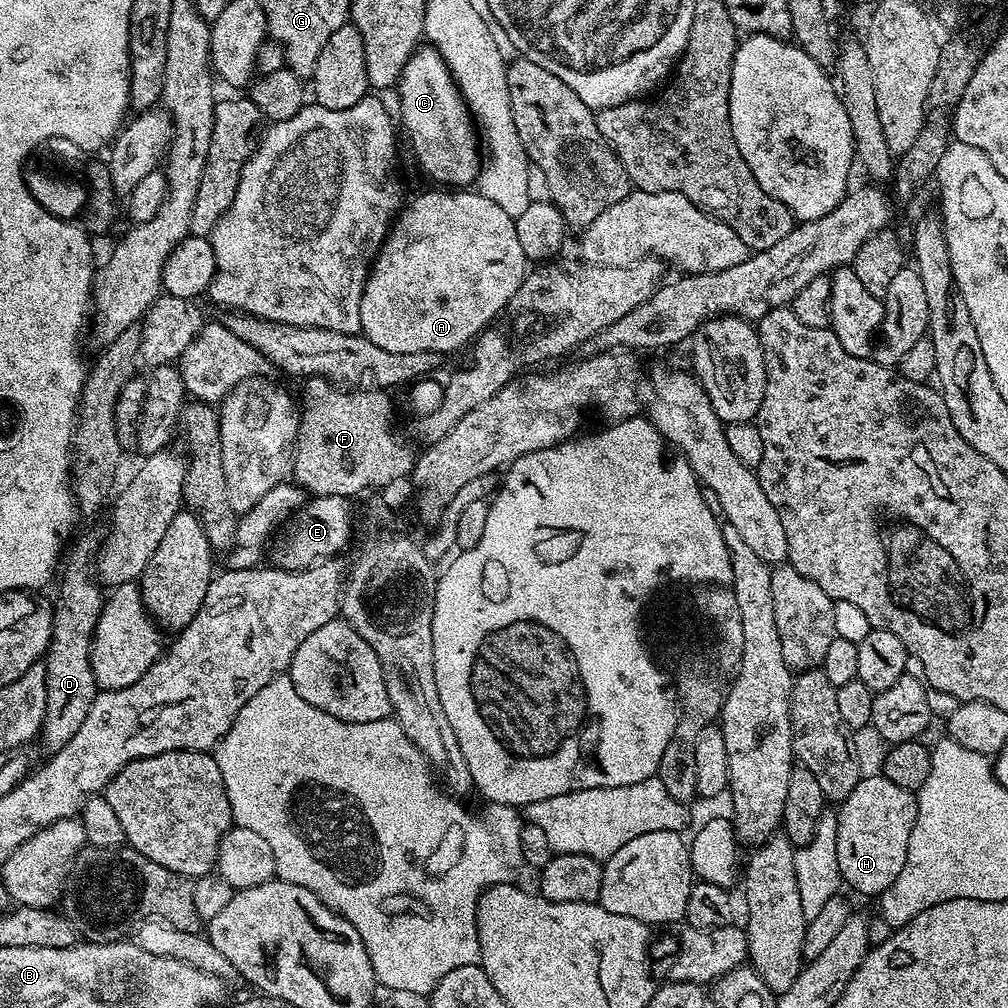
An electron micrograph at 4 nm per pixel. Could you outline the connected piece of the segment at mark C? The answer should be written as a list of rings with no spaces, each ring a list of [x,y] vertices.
[[[421,46],[406,62],[400,75],[398,93],[400,92],[400,120],[412,139],[412,152],[420,163],[420,168],[432,180],[437,180],[437,185],[451,186],[456,190],[464,190],[477,183],[482,167],[482,144],[478,139],[478,128],[474,117],[468,110],[464,95],[456,85],[451,70],[440,57],[439,52],[431,46]]]

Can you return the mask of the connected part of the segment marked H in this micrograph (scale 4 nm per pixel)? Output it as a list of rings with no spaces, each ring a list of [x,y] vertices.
[[[883,774],[876,776],[865,775],[850,790],[843,800],[839,801],[836,812],[838,826],[838,870],[841,881],[848,884],[856,892],[864,896],[879,897],[902,874],[902,866],[906,866],[906,850],[910,846],[910,834],[914,830],[916,821],[917,793],[906,790],[890,782]]]

